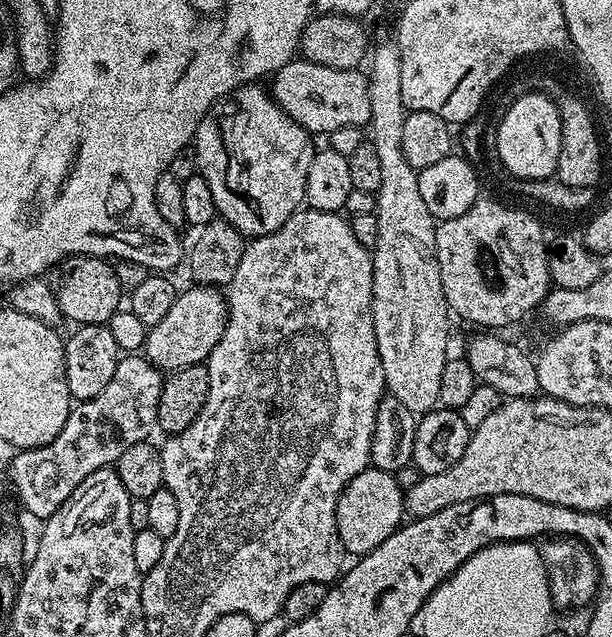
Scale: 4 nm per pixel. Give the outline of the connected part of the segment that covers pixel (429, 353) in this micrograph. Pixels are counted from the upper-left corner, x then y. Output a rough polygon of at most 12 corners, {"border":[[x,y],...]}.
{"border":[[395,40],[367,66],[387,393],[437,409],[450,357],[438,222],[402,152]]}

